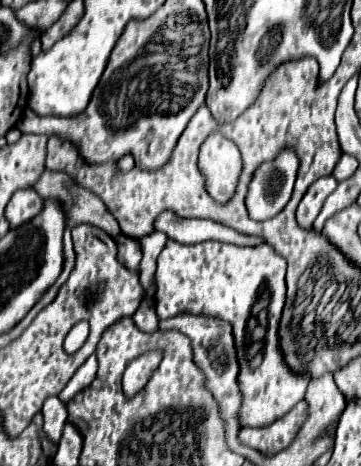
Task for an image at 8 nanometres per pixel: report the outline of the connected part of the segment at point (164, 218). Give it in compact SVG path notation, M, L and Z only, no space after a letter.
M162 212L154 220L154 228L164 232L168 238L180 244L198 244L206 240L220 240L230 242L236 246L258 246L264 240L254 236L244 236L228 226L222 226L214 220L192 220L192 218L178 218L174 212Z

